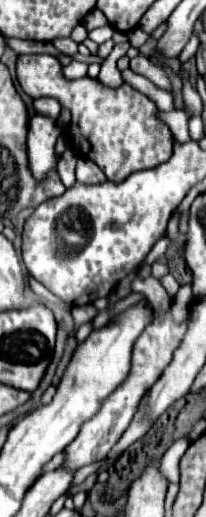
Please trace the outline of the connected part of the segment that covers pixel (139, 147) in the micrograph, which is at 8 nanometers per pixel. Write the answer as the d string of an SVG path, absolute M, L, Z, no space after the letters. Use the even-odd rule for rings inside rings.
M20 55L18 59L18 81L26 95L36 97L52 97L58 99L64 109L70 111L70 123L88 123L78 125L82 137L88 141L86 157L94 161L108 181L122 183L130 173L152 169L170 159L174 137L170 127L158 117L158 107L154 101L146 99L140 91L132 89L128 83L122 83L118 88L104 85L100 79L66 79L62 75L62 65L52 55ZM90 113L90 115L88 115Z

